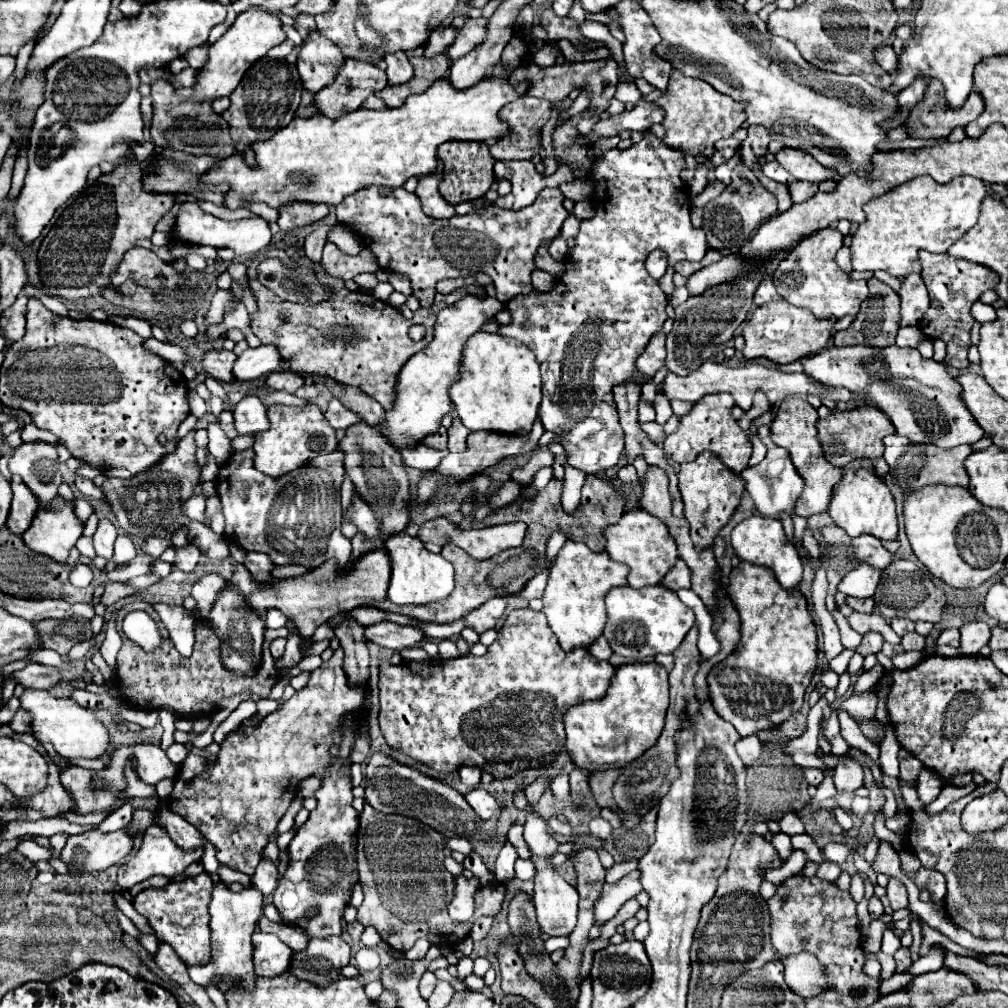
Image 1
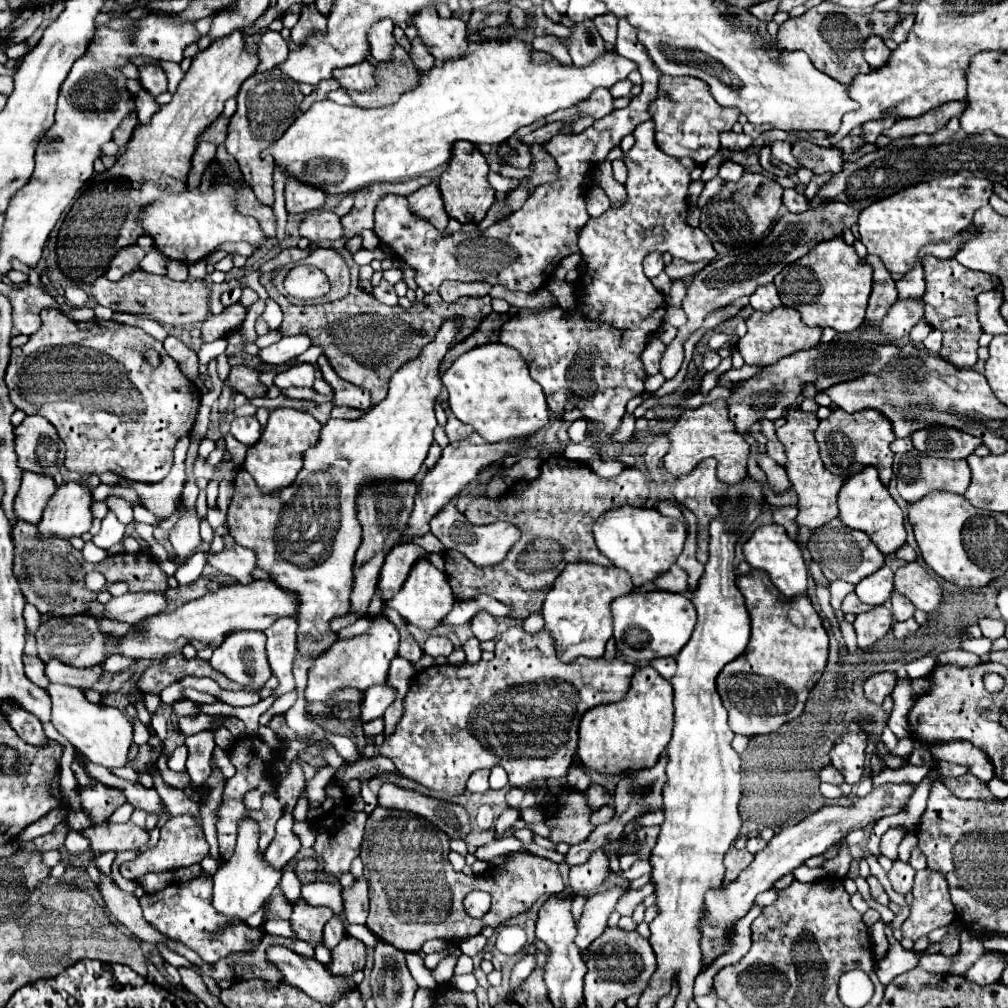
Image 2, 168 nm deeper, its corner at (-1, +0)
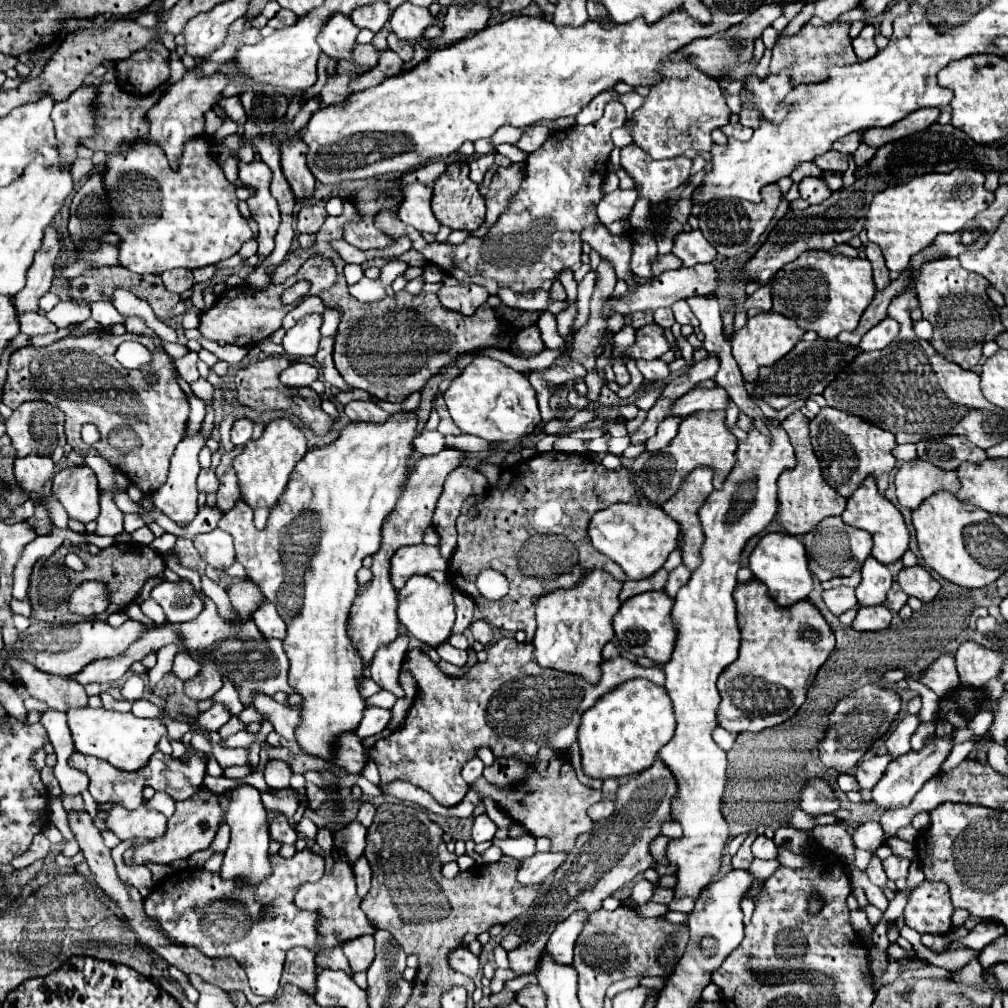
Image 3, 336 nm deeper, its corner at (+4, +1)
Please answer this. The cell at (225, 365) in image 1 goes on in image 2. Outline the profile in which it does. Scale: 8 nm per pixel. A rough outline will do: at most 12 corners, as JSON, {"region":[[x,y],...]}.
{"region":[[231,368],[229,386],[249,400],[267,394],[257,368]]}

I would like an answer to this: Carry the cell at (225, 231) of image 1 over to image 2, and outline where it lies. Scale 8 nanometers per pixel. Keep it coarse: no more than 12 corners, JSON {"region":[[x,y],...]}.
{"region":[[227,178],[165,190],[137,216],[163,256],[203,260],[225,242],[265,242],[233,210]]}

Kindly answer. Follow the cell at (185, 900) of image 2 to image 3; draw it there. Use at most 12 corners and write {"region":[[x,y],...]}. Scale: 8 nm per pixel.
{"region":[[312,849],[272,855],[260,887],[186,871],[156,885],[146,915],[168,937],[234,957],[274,997],[288,949],[318,953],[300,885]]}

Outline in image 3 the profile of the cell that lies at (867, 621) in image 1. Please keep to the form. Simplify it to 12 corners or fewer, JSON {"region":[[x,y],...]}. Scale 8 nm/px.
{"region":[[884,605],[860,607],[856,631],[882,631],[892,613]]}

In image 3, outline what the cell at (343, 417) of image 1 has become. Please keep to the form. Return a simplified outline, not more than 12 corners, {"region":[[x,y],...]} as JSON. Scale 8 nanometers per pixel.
{"region":[[366,401],[342,407],[348,419],[382,421],[386,411]]}

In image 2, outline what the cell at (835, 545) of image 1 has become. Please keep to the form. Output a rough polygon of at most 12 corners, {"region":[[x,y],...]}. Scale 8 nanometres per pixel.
{"region":[[839,518],[813,530],[811,558],[829,582],[857,584],[885,564],[865,532]]}

